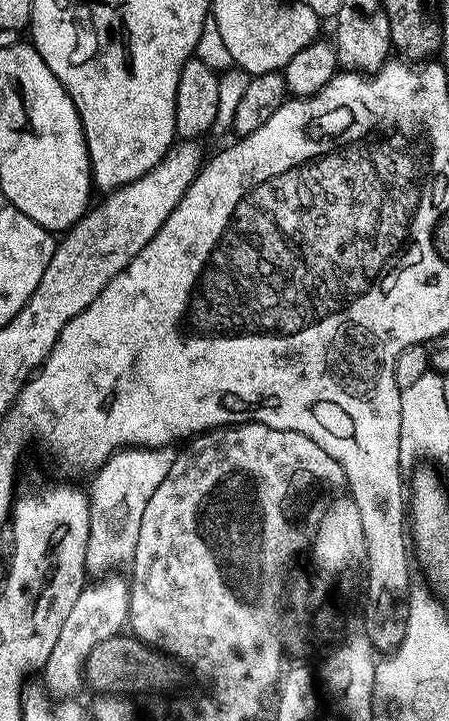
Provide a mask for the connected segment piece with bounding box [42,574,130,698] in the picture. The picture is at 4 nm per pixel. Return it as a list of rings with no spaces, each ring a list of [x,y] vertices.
[[[108,574],[97,584],[89,583],[78,594],[78,602],[74,602],[70,609],[70,615],[66,623],[62,625],[62,631],[58,633],[58,642],[54,642],[54,650],[50,650],[50,658],[42,669],[43,683],[57,697],[72,698],[76,691],[85,687],[84,665],[88,663],[90,654],[97,644],[106,642],[106,638],[121,635],[128,624],[128,607],[130,606],[130,594],[128,593],[129,581],[116,574]]]

